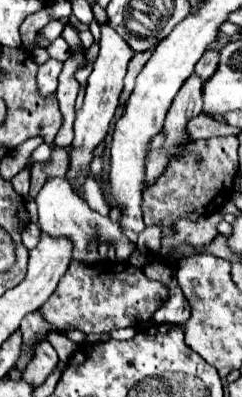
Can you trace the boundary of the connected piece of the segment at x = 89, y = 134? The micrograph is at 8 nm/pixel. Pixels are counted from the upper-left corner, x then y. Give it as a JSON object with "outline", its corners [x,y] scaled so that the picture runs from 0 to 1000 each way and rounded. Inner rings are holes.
{"outline":[[[455,53],[413,58],[413,139],[388,159],[388,179],[364,194],[364,219],[355,219],[355,239],[347,239],[347,264],[314,290],[306,305],[306,355],[298,370],[306,380],[289,385],[298,395],[298,426],[281,431],[273,451],[298,456],[331,431],[364,431],[372,426],[372,406],[380,406],[380,375],[438,345],[455,305],[471,295],[471,280],[488,270],[488,249],[512,219],[512,189],[521,189],[521,169],[545,149],[554,128],[545,118],[479,83],[479,73],[455,63]]]}

